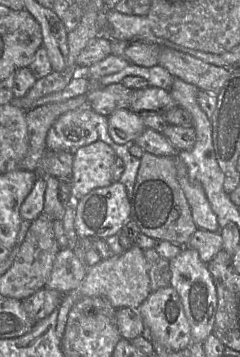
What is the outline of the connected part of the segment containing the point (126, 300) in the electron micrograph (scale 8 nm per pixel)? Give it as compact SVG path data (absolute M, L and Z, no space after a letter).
M133 245L122 254L102 259L94 266L88 267L81 284L75 290L63 294L58 306L56 334L61 340L71 308L84 297L103 297L116 309L122 307L138 309L151 292L150 277L143 249L138 245Z

